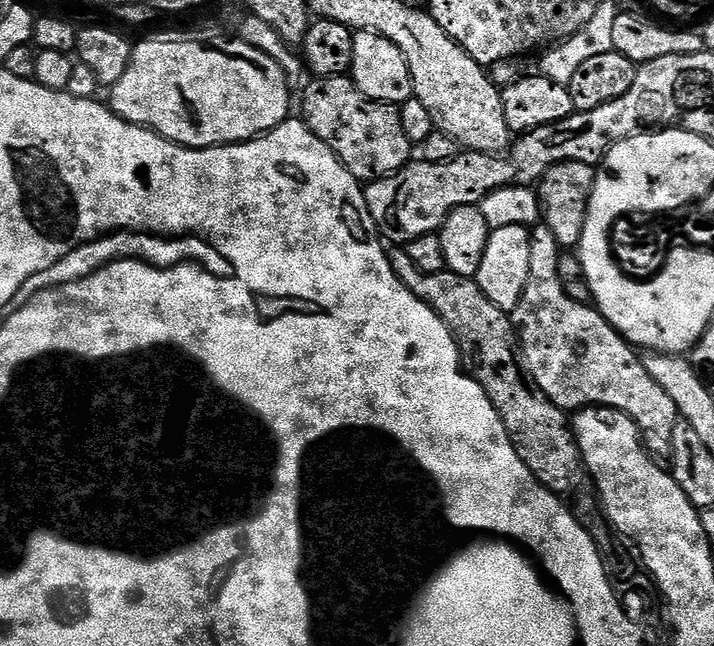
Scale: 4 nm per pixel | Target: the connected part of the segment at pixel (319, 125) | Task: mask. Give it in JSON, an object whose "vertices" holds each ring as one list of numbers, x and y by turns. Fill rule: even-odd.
{"vertices":[[351,75,312,78,302,99,304,125,330,146,356,180,381,180,409,163,408,155,414,152,414,146,406,138,406,130,402,130,399,107,371,100,356,88]]}

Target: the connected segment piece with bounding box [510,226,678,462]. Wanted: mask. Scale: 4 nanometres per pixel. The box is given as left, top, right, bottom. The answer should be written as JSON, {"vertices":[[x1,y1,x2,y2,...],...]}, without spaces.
{"vertices":[[543,226,533,227,531,234,530,278,526,278,526,290,522,290,522,298,518,298,518,306,510,315,516,337,520,340,520,352,534,382,538,382,542,394,546,394,554,406,569,414,593,406,625,412,646,437,647,451,657,461,667,461,672,455,672,435,678,419,674,402,670,402,670,394,666,394,666,390,662,390,662,386,658,386,658,382,646,374,646,366,637,349,617,332,616,327,599,310,592,304,574,302,574,298,562,290,562,282,558,282,558,258,562,249,554,234]]}

